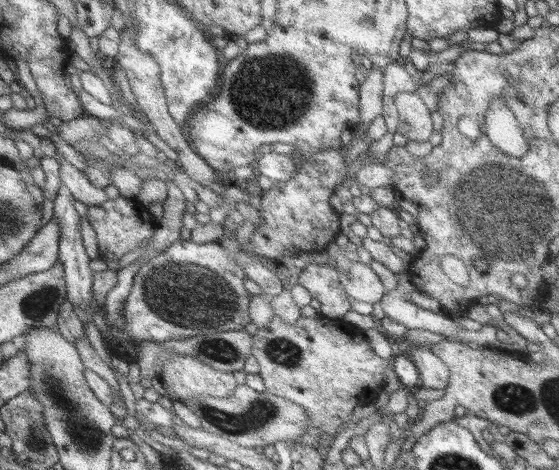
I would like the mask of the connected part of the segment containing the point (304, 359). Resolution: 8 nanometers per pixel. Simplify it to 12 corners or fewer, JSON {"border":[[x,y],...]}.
{"border":[[338,319],[255,334],[267,392],[330,450],[390,362]]}

